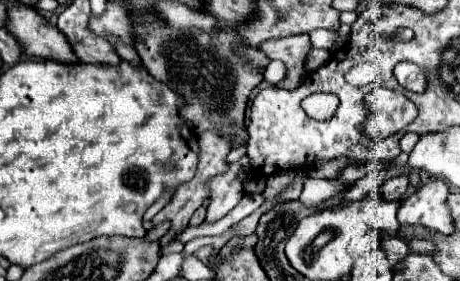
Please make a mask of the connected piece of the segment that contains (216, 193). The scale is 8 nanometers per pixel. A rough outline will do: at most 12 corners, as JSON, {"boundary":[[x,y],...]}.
{"boundary":[[250,158],[208,180],[208,222],[224,218],[244,196]]}

